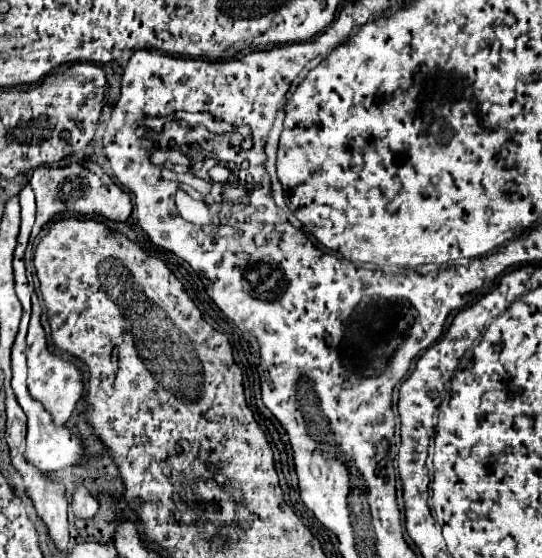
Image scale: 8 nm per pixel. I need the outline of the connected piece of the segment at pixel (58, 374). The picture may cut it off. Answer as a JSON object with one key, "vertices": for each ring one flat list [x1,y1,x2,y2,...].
{"vertices":[[32,295,32,317,30,317,28,335,26,335,26,341,28,341,28,349,26,349,28,379,26,379,26,385,28,385,30,395,36,401,40,401,44,405,44,409,52,415,54,425,60,427,60,425,64,425,70,419,72,409,76,407,76,401,82,397,82,391,84,391,84,387,82,387,82,375,80,375,80,371,72,363,62,361,60,357,52,355,48,351,44,329,40,325,40,315,42,315,42,309,40,309,38,297]]}

